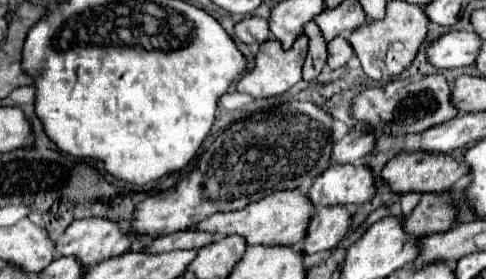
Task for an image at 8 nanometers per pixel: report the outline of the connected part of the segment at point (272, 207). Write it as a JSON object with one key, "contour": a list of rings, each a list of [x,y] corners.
{"contour":[[[277,191],[273,195],[267,195],[265,199],[257,203],[249,203],[249,207],[233,213],[217,213],[199,225],[195,225],[199,231],[213,231],[213,235],[225,237],[225,235],[241,235],[247,245],[285,245],[299,249],[301,241],[305,237],[305,229],[313,215],[313,203],[307,199],[307,195],[299,195],[299,191]]]}

